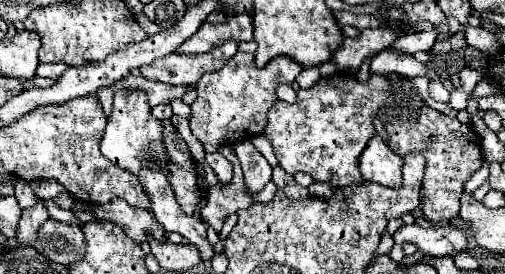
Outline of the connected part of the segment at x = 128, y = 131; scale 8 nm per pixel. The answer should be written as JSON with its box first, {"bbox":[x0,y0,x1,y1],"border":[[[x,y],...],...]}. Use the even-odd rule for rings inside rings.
{"bbox":[101,91,213,257],"border":[[[133,91],[115,93],[113,115],[107,121],[105,135],[101,139],[101,153],[117,167],[133,173],[141,181],[149,197],[149,213],[153,213],[153,217],[167,233],[171,231],[179,233],[181,237],[189,239],[189,243],[197,245],[205,257],[211,257],[213,249],[205,235],[207,225],[203,225],[203,221],[199,221],[195,215],[183,213],[183,209],[179,209],[179,203],[175,201],[175,193],[171,189],[167,173],[167,147],[163,145],[163,125],[149,111],[151,107],[147,105],[145,93],[133,93]]]}

